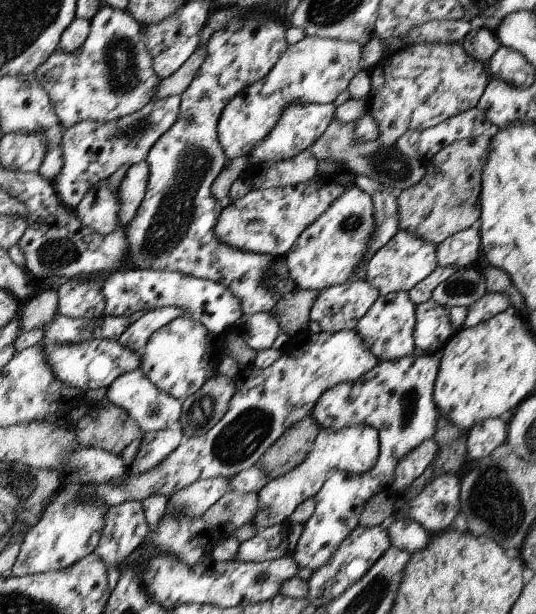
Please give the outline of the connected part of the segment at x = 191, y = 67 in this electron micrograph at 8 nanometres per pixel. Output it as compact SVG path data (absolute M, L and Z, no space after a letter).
M207 43L201 44L193 52L193 55L190 55L189 59L176 72L173 72L173 75L161 80L153 100L169 96L181 96L189 87L189 84L196 78L207 54L209 54Z

